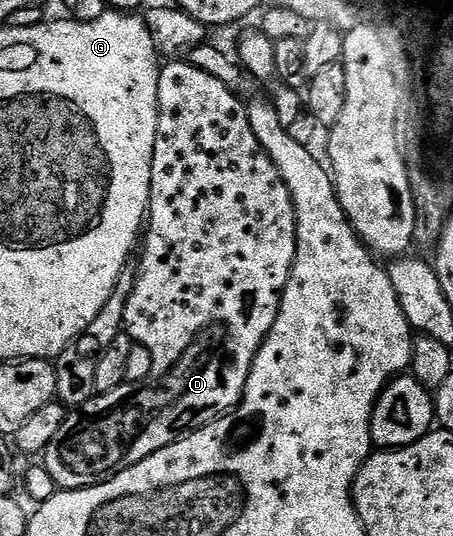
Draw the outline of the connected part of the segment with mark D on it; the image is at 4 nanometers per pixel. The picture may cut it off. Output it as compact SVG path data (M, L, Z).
M171 60L171 62L162 67L159 71L159 127L157 128L157 140L153 148L153 168L151 169L151 205L147 207L147 217L145 219L145 233L141 238L141 253L138 255L137 261L139 264L139 275L135 281L133 288L133 296L129 296L129 300L125 304L125 324L123 329L136 344L149 348L149 356L153 356L153 372L149 372L149 376L144 382L132 382L113 388L113 392L105 392L91 399L83 406L78 407L74 412L68 413L65 424L61 424L61 429L57 432L57 436L53 436L53 440L49 440L46 450L41 455L41 465L47 469L49 476L56 484L56 487L64 490L80 490L86 486L96 486L102 482L107 482L113 476L117 476L121 472L125 472L125 468L129 468L133 464L137 464L141 460L145 460L145 456L153 456L153 452L157 452L161 448L165 448L169 444L173 444L178 438L183 438L190 434L192 430L199 430L202 426L208 426L213 420L217 420L222 414L226 414L238 406L239 401L243 399L245 392L245 384L249 380L249 372L253 368L253 360L257 356L257 352L261 348L261 344L265 340L265 336L273 328L273 324L279 315L279 305L283 299L283 289L287 287L287 281L291 275L293 268L293 260L295 259L295 209L291 203L289 196L289 188L285 188L285 180L281 180L281 172L277 172L277 168L273 164L273 160L269 160L269 156L265 152L265 148L261 148L261 144L257 144L257 136L253 136L253 128L249 128L249 116L247 115L247 107L244 99L236 91L225 88L225 84L221 84L221 80L217 80L213 76L209 76L209 72L201 72L201 68L191 65L190 61L175 62L179 60Z

